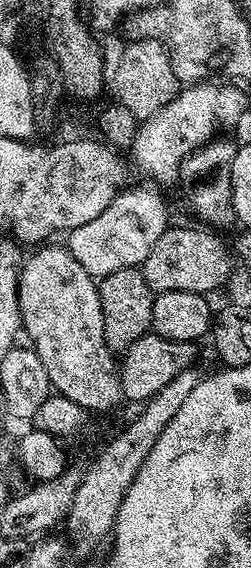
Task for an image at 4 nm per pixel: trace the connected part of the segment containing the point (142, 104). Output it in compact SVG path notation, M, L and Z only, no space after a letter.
M136 38L126 43L128 46L119 54L115 67L109 70L109 90L115 93L114 101L125 107L136 120L151 118L169 100L173 100L181 89L175 75L176 63L171 61L167 49L152 38Z

